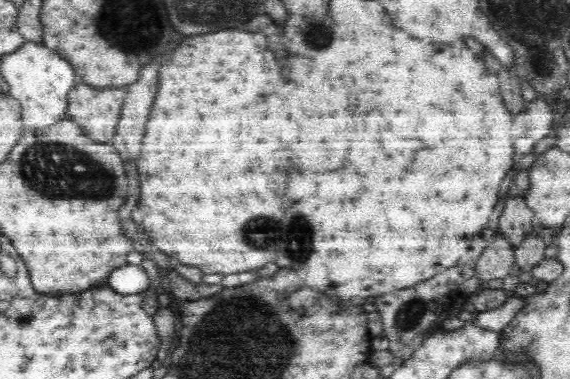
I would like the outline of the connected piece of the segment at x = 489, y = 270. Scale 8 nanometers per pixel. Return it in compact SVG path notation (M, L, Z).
M500 232L493 236L488 236L488 239L487 248L483 250L476 264L476 276L481 282L481 285L479 286L480 290L488 288L489 286L499 285L501 279L514 272L514 245L512 245Z

